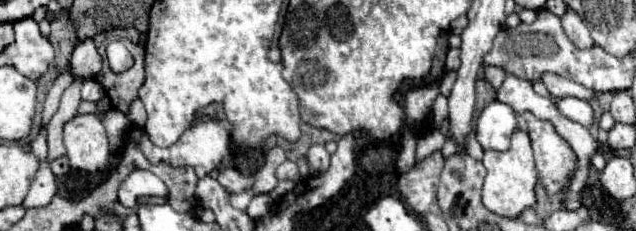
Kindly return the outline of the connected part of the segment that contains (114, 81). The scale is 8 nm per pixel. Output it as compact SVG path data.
M127 40L127 48L133 54L135 64L133 64L133 68L127 70L127 76L125 76L125 74L113 74L107 68L107 64L105 64L105 46L107 46L105 42L99 46L99 54L103 56L103 70L95 76L95 80L105 88L107 96L111 100L111 106L117 108L117 110L121 110L121 112L127 112L131 100L137 98L137 90L145 82L145 70L143 70L145 48L137 46L137 44L131 44Z

